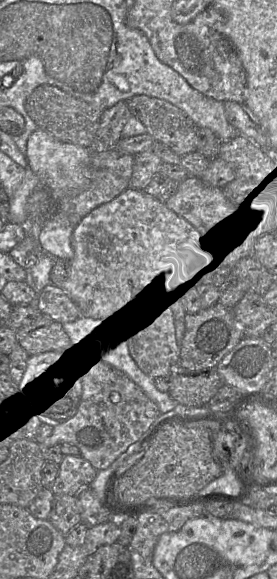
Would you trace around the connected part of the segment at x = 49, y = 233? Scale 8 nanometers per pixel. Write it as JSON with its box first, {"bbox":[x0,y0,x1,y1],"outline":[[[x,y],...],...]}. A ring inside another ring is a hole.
{"bbox":[39,219,75,261],"outline":[[[50,219],[39,234],[43,251],[55,259],[70,261],[74,255],[71,238],[75,227],[70,226],[70,222],[54,222]]]}

